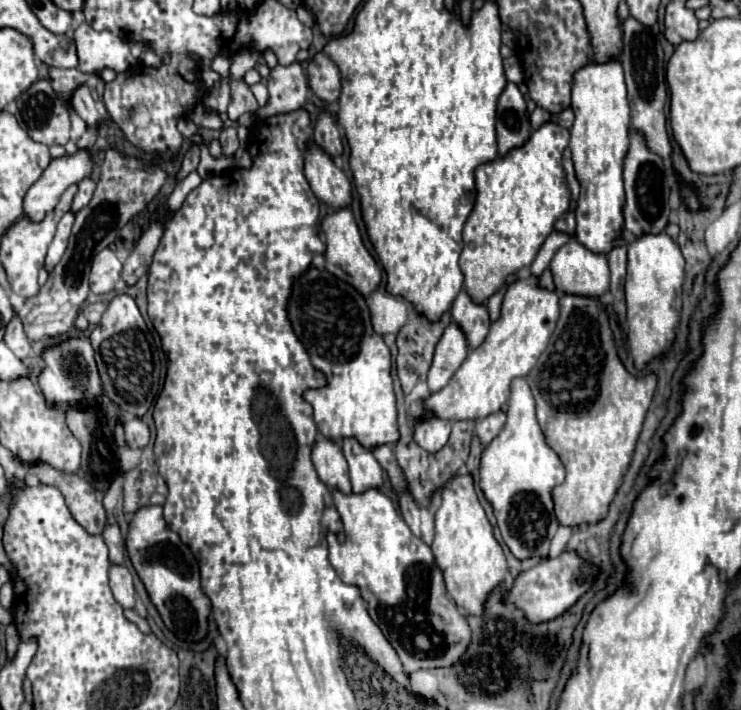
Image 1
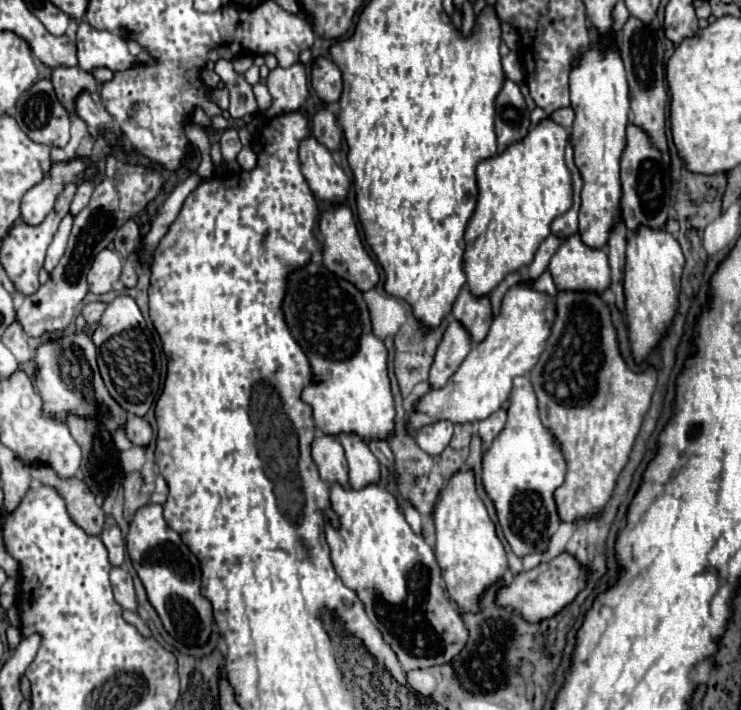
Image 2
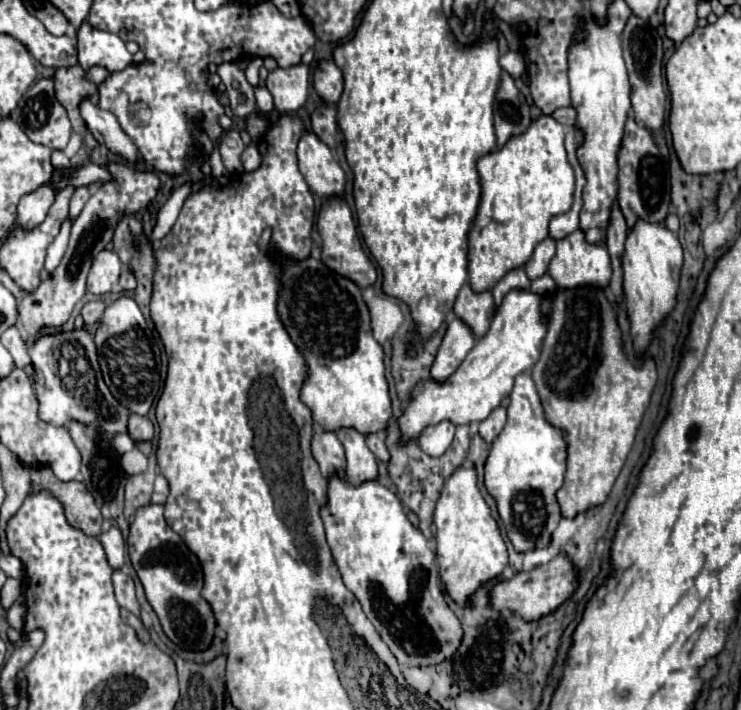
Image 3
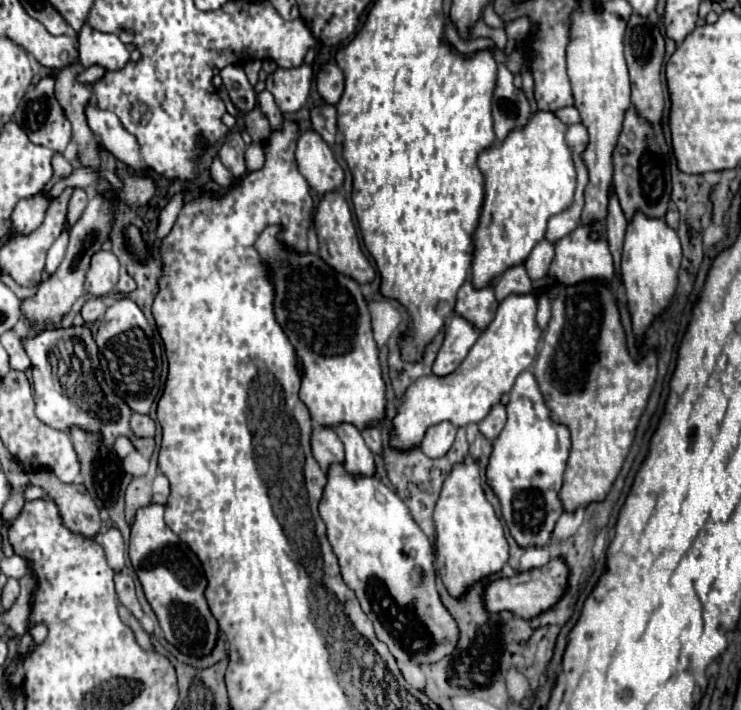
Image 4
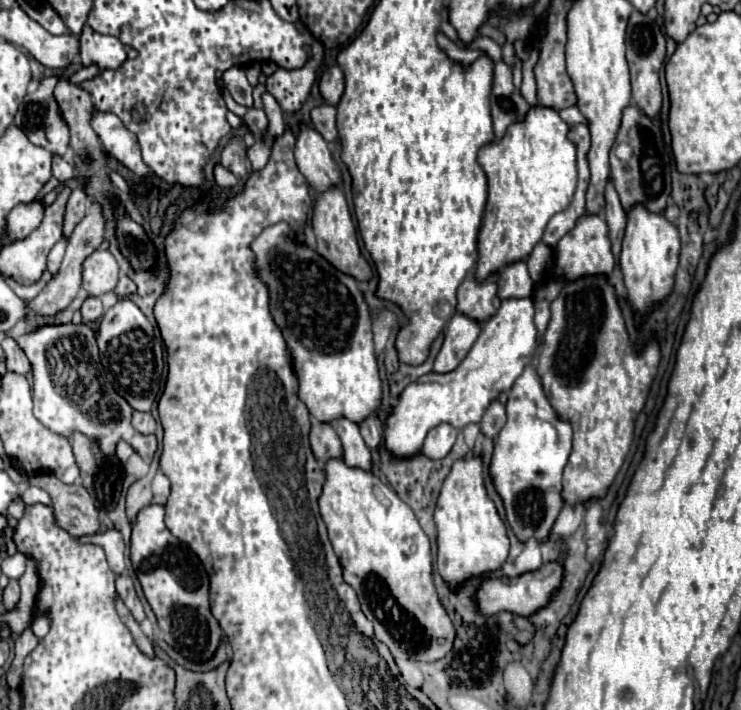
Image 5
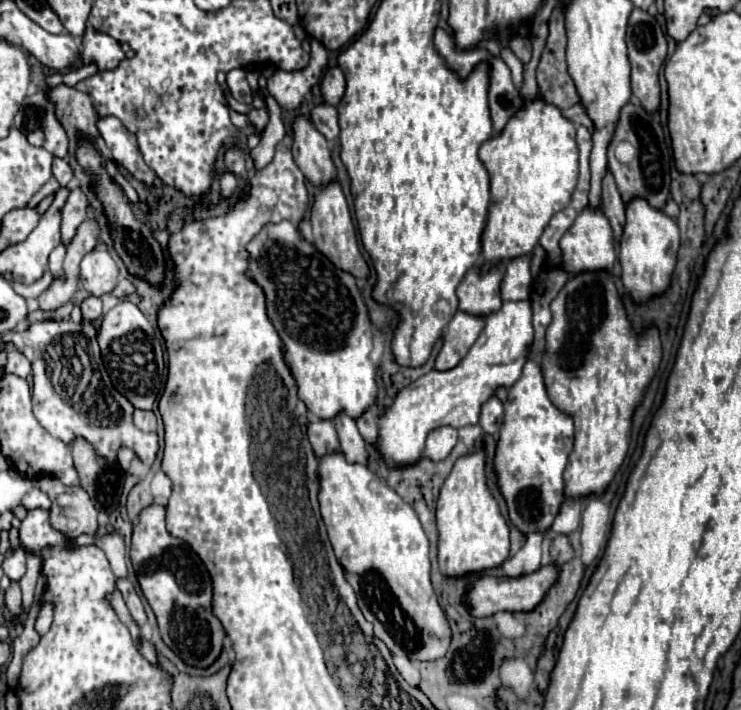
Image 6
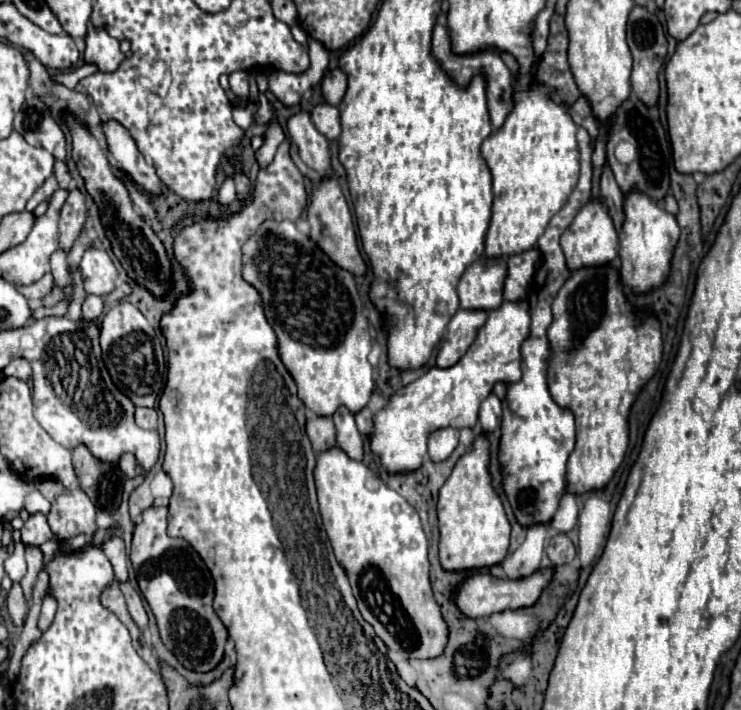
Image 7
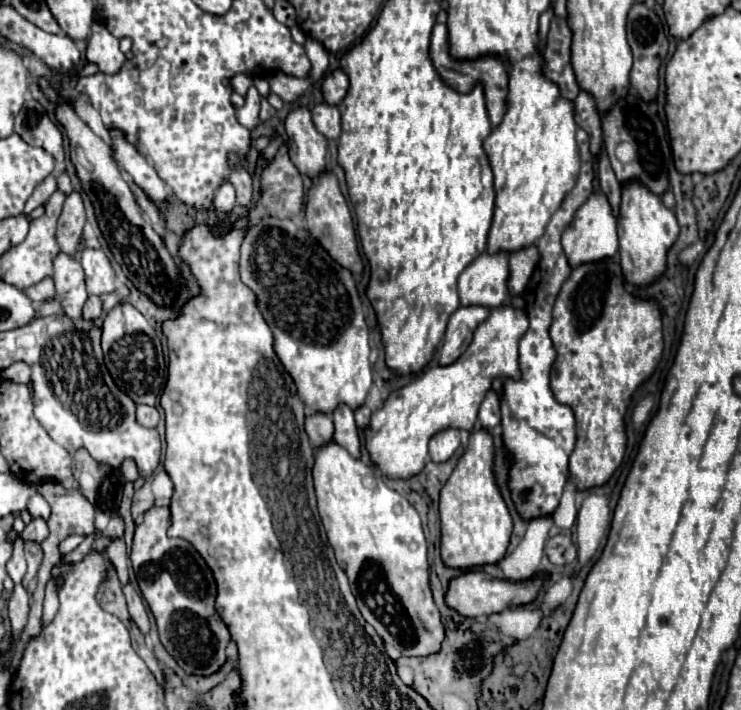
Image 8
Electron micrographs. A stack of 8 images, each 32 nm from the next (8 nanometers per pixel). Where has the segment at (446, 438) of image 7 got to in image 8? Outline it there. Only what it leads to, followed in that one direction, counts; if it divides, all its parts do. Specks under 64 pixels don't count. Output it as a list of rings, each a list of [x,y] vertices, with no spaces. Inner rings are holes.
[[[448,428],[448,430],[436,432],[430,438],[428,454],[430,454],[432,462],[446,462],[456,452],[458,446],[460,446],[460,430]]]

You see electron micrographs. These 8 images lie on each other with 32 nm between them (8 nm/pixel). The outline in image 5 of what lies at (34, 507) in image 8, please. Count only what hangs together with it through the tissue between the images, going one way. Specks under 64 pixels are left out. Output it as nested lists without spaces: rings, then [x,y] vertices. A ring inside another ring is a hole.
[[[30,486],[24,494],[22,494],[22,500],[24,504],[36,504],[36,502],[42,502],[42,504],[50,504],[50,498],[44,490],[40,490],[38,486]]]

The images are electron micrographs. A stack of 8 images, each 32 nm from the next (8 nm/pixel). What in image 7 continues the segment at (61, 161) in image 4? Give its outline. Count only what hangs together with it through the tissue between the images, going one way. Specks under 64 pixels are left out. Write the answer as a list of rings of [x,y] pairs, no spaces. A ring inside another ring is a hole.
[[[60,160],[54,162],[54,176],[56,176],[60,188],[66,188],[68,190],[68,184],[70,184],[72,176],[70,176],[70,170],[68,170],[66,162],[60,162]]]

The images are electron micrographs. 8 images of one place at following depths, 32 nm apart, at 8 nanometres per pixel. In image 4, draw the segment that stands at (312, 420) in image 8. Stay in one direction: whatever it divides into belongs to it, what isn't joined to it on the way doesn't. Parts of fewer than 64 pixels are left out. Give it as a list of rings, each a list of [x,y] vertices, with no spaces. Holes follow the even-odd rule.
[[[314,426],[312,432],[312,454],[324,474],[328,474],[328,466],[340,462],[344,464],[344,446],[336,432],[326,426]]]

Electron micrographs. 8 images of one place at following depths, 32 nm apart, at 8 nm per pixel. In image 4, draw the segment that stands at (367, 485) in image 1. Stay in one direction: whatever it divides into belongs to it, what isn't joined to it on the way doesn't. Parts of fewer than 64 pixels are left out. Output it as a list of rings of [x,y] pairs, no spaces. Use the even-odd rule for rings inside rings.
[[[338,424],[336,434],[344,444],[346,450],[346,462],[344,468],[352,470],[352,474],[376,474],[376,464],[374,464],[374,454],[368,450],[364,444],[364,438],[360,430],[352,424]]]

